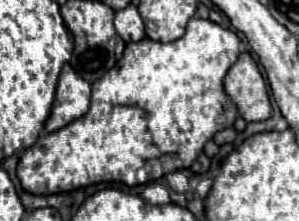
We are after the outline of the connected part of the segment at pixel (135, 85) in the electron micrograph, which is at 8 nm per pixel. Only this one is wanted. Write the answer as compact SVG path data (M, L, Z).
M196 17L188 21L186 33L178 41L160 43L144 37L142 41L128 43L118 65L114 65L106 77L100 77L92 83L92 103L88 113L54 133L42 135L24 151L18 163L18 179L22 187L36 195L74 191L90 185L92 181L114 179L134 187L190 167L204 143L210 141L214 133L232 127L234 119L238 117L234 101L222 89L224 75L236 63L238 55L240 37L234 31L220 27L210 19Z

